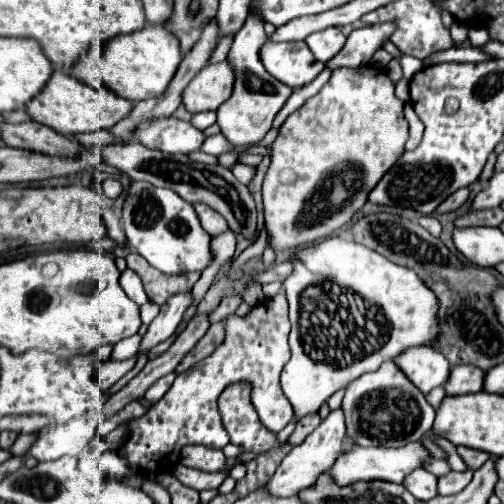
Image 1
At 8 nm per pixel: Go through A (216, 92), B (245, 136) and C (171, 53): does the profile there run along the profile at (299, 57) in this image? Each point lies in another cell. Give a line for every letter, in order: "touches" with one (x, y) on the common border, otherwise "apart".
A: apart
B: touches (268, 71)
C: apart

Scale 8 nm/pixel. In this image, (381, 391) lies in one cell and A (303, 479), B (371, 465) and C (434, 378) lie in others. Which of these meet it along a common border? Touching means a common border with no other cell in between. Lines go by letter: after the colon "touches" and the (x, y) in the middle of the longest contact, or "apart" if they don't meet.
A: touches (345, 423)
B: touches (387, 446)
C: touches (408, 378)

